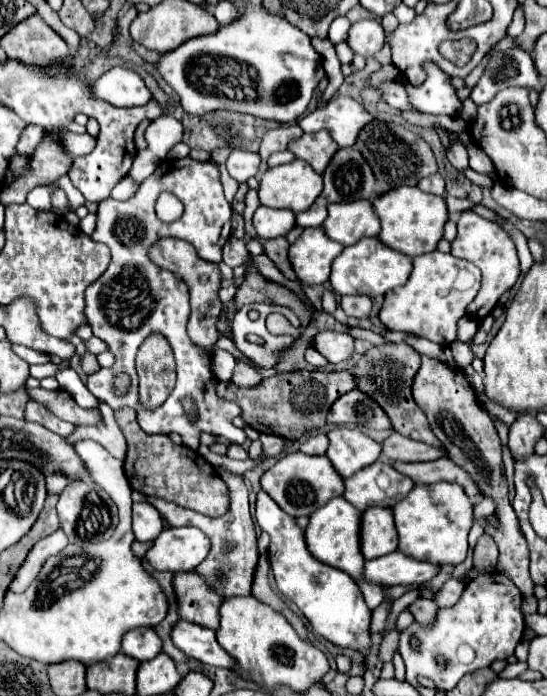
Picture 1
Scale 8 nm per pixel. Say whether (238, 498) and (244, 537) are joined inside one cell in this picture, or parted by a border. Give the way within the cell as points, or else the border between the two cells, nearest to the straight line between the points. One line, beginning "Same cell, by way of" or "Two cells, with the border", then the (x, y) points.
Same cell, by way of (239, 519)

